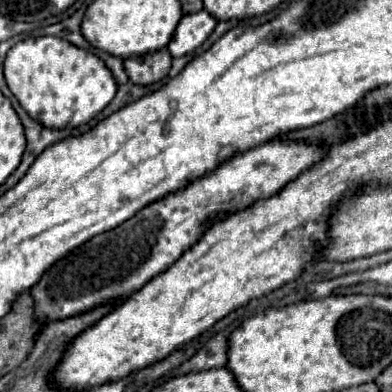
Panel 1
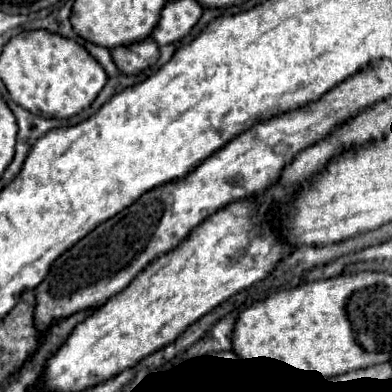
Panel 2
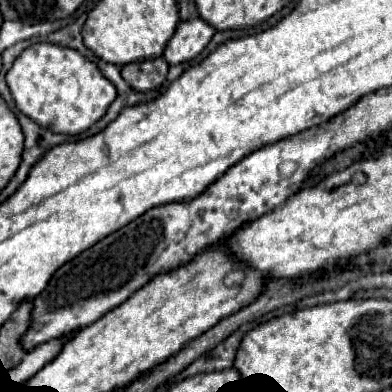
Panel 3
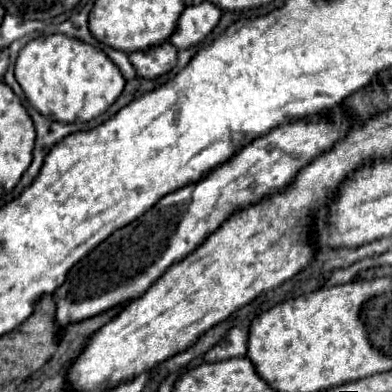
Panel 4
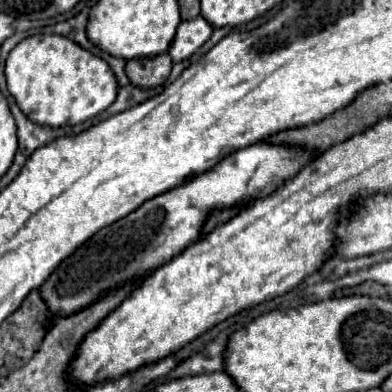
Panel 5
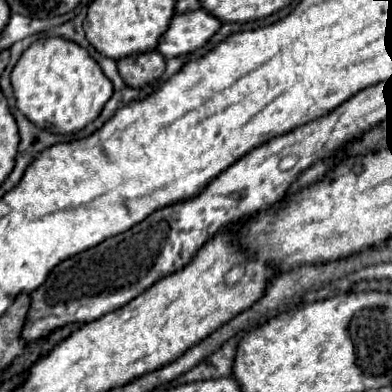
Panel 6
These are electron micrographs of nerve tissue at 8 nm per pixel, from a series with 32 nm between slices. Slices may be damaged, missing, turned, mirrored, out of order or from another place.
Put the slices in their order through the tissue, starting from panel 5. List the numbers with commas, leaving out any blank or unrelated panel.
5, 1, 4, 2, 6, 3

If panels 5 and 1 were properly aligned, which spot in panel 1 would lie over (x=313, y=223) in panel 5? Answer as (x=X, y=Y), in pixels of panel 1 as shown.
(x=313, y=222)

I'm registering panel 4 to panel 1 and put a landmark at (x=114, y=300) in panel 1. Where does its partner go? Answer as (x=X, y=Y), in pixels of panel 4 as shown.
(x=135, y=292)

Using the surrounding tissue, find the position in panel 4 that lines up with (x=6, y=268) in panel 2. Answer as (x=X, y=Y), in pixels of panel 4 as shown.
(x=24, y=274)

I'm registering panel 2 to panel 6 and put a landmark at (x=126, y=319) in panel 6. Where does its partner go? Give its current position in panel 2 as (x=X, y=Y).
(x=127, y=303)

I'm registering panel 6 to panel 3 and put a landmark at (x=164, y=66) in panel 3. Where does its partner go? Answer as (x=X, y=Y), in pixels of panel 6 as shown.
(x=160, y=62)

